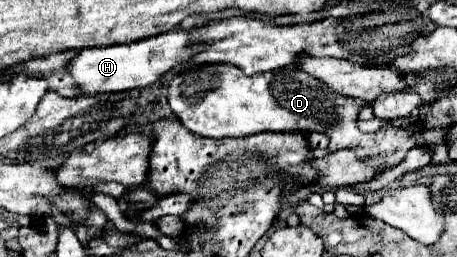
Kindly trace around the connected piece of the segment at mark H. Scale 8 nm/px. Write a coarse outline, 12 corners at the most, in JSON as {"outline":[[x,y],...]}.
{"outline":[[188,29],[82,49],[84,95],[142,89],[196,53]]}

